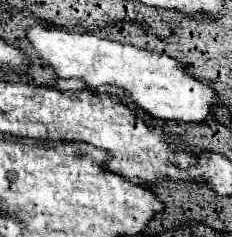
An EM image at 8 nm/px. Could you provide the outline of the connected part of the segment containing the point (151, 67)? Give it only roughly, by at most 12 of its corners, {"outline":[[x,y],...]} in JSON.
{"outline":[[30,27],[56,77],[114,85],[158,119],[198,123],[214,91],[168,55]]}

